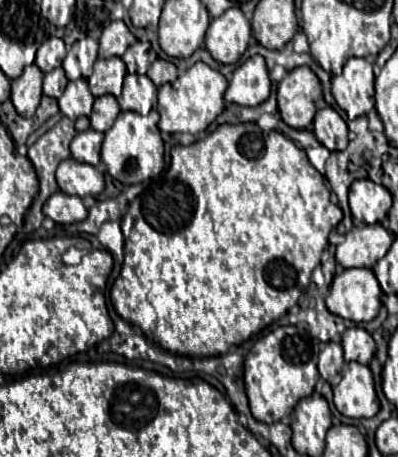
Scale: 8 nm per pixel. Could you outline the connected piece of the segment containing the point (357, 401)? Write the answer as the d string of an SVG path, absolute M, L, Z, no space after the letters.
M349 362L343 380L333 388L335 408L349 418L371 418L379 412L375 380L369 366Z

